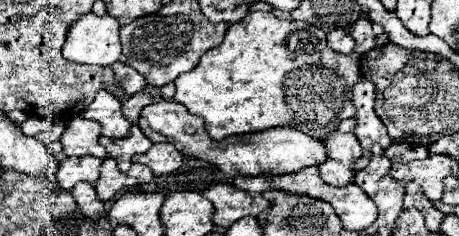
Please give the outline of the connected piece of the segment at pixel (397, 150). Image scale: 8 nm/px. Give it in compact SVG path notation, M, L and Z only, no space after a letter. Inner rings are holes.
M392 143L386 149L386 157L392 159L392 163L406 163L412 159L424 159L428 157L428 147L424 145L408 145L408 143Z

